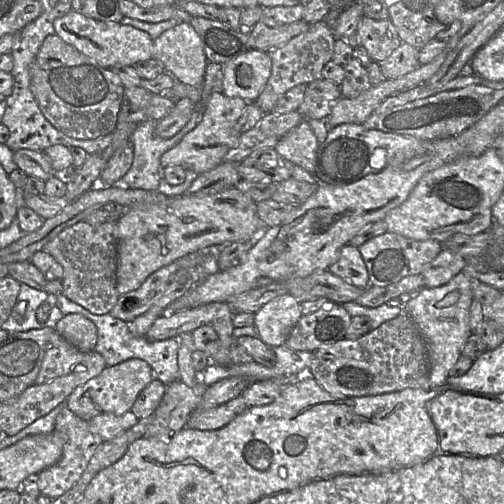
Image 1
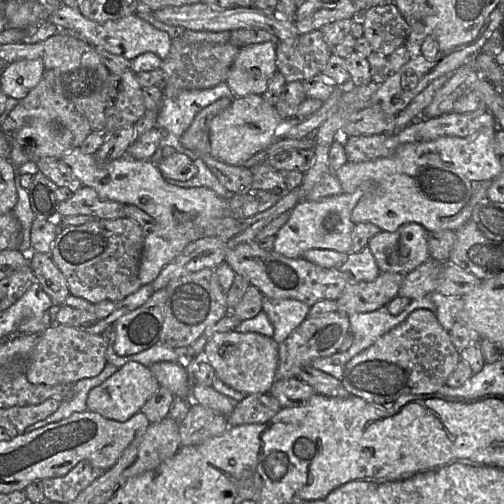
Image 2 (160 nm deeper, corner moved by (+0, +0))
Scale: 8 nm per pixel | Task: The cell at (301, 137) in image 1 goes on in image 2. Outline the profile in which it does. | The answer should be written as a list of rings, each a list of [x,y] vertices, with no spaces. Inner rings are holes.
[[[484,127],[466,137],[443,136],[433,141],[402,144],[397,147],[390,157],[377,158],[366,162],[347,162],[336,171],[336,177],[339,180],[344,193],[353,193],[363,184],[369,183],[368,190],[360,198],[352,211],[351,220],[354,224],[364,222],[372,223],[381,231],[387,232],[395,232],[399,227],[408,223],[419,224],[428,232],[437,232],[441,230],[455,231],[469,220],[474,207],[487,197],[487,189],[502,171],[501,159],[494,151],[494,136],[497,129],[499,128]]]

